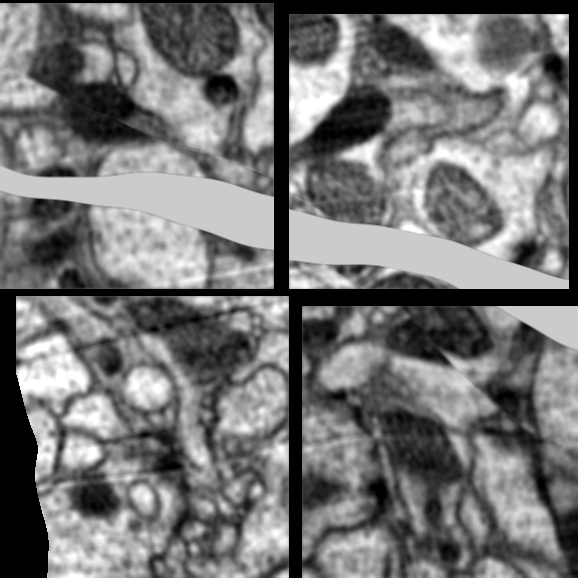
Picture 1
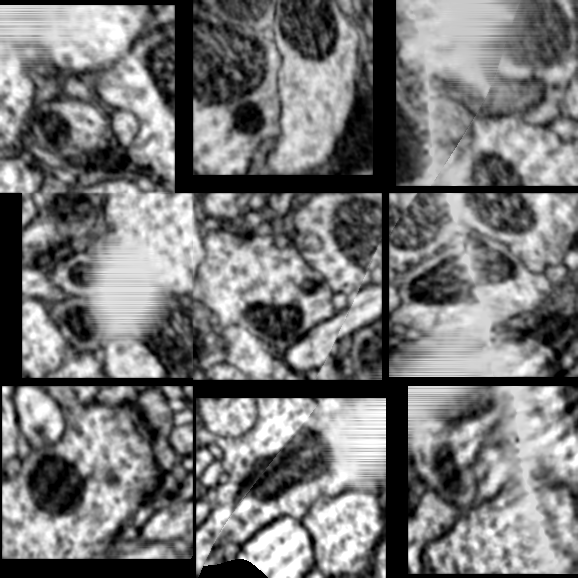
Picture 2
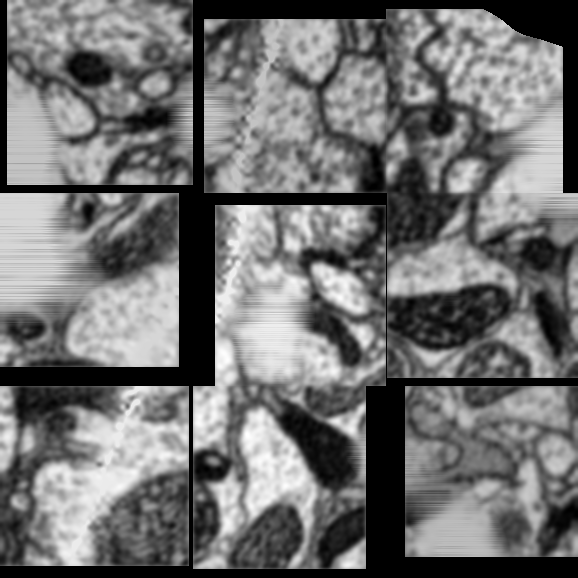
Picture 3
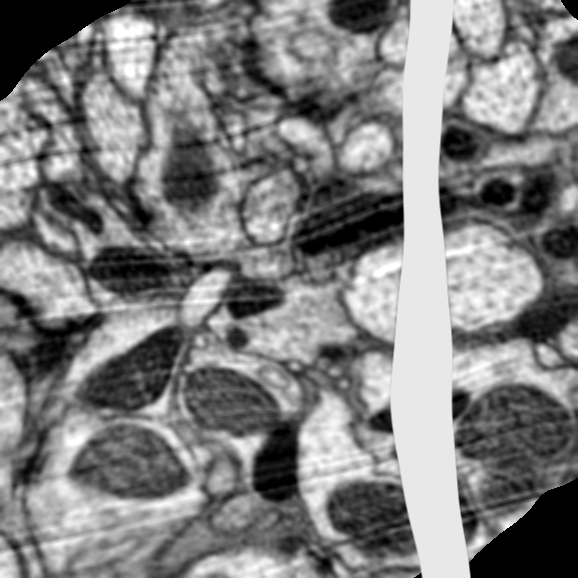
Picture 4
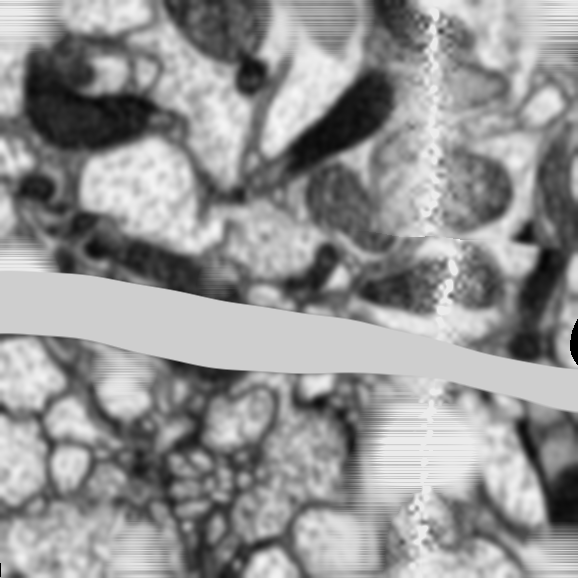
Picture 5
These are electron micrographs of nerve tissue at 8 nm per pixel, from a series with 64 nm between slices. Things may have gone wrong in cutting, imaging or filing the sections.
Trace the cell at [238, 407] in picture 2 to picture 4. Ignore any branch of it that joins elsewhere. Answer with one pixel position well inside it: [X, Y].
[264, 210]

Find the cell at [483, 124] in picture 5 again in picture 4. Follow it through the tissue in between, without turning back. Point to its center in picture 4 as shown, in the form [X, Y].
[91, 559]

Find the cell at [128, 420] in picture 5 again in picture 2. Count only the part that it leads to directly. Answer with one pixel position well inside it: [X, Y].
[131, 365]

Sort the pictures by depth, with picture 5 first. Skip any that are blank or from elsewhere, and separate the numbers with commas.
5, 3, 1, 4, 2

